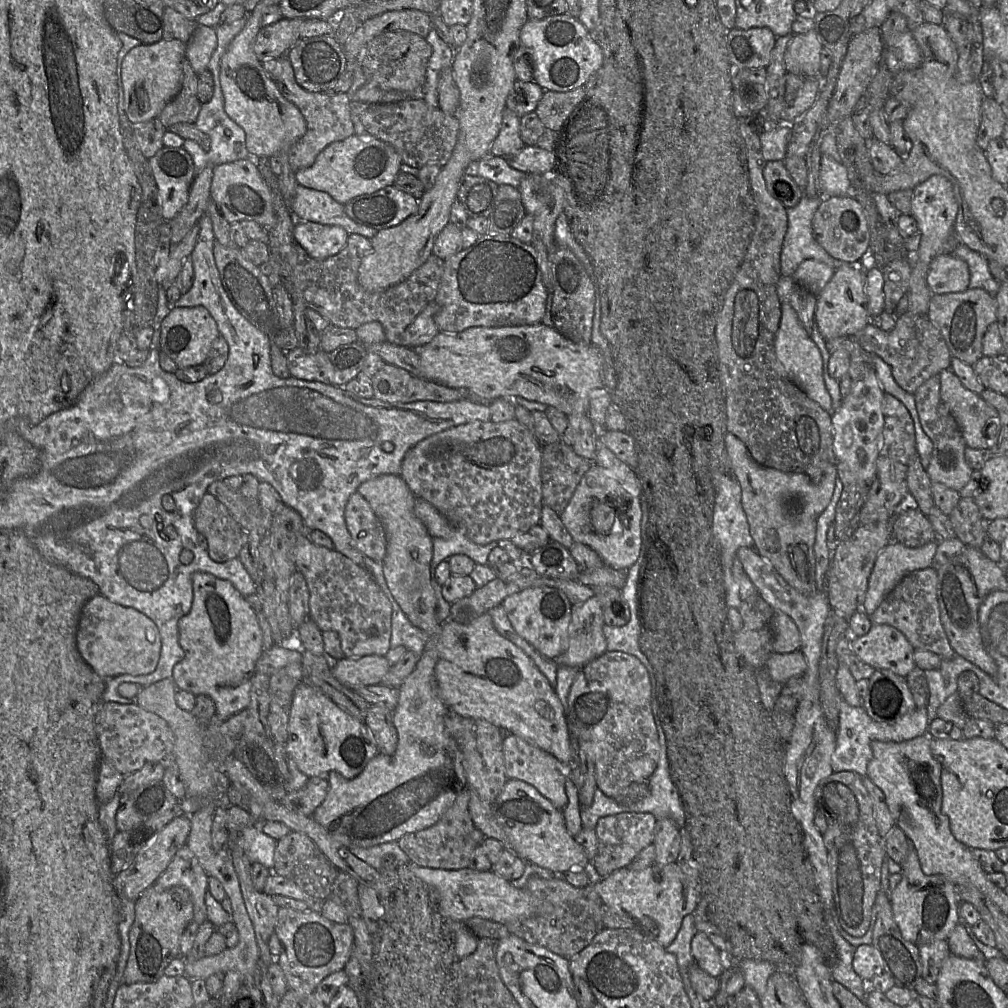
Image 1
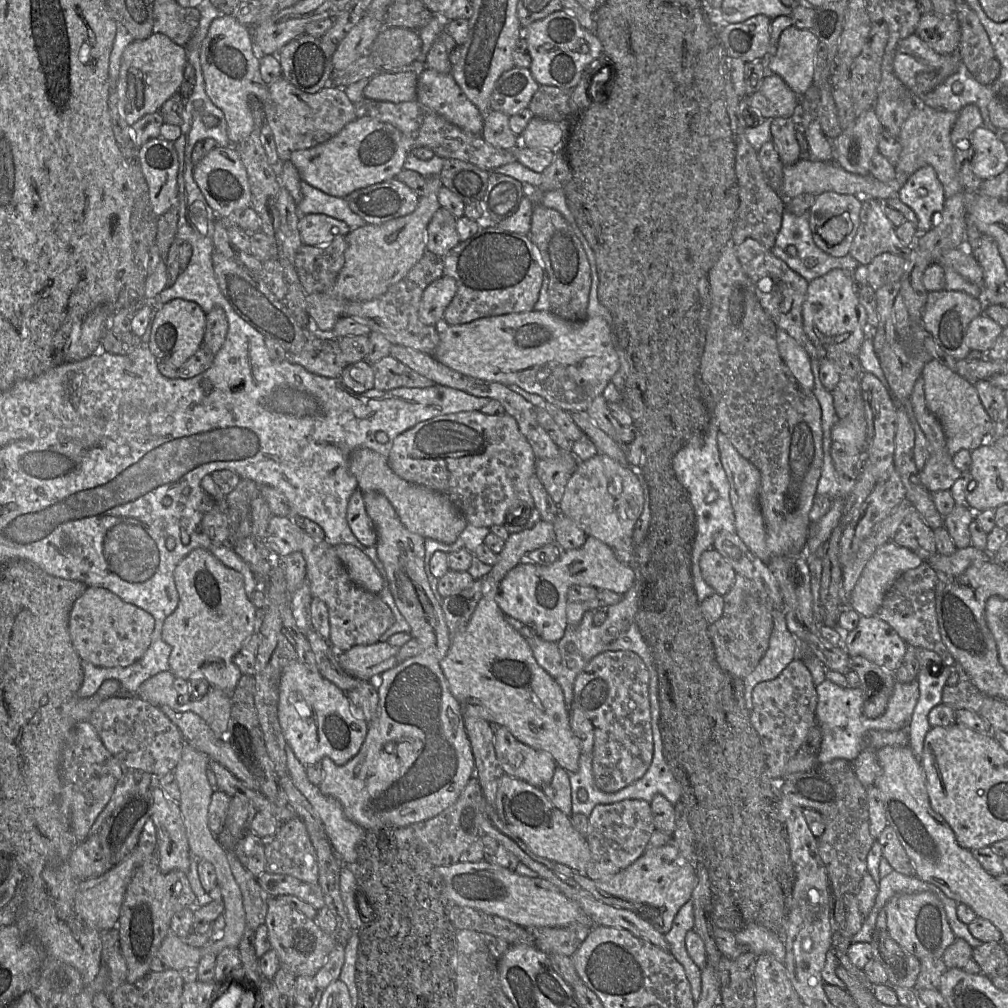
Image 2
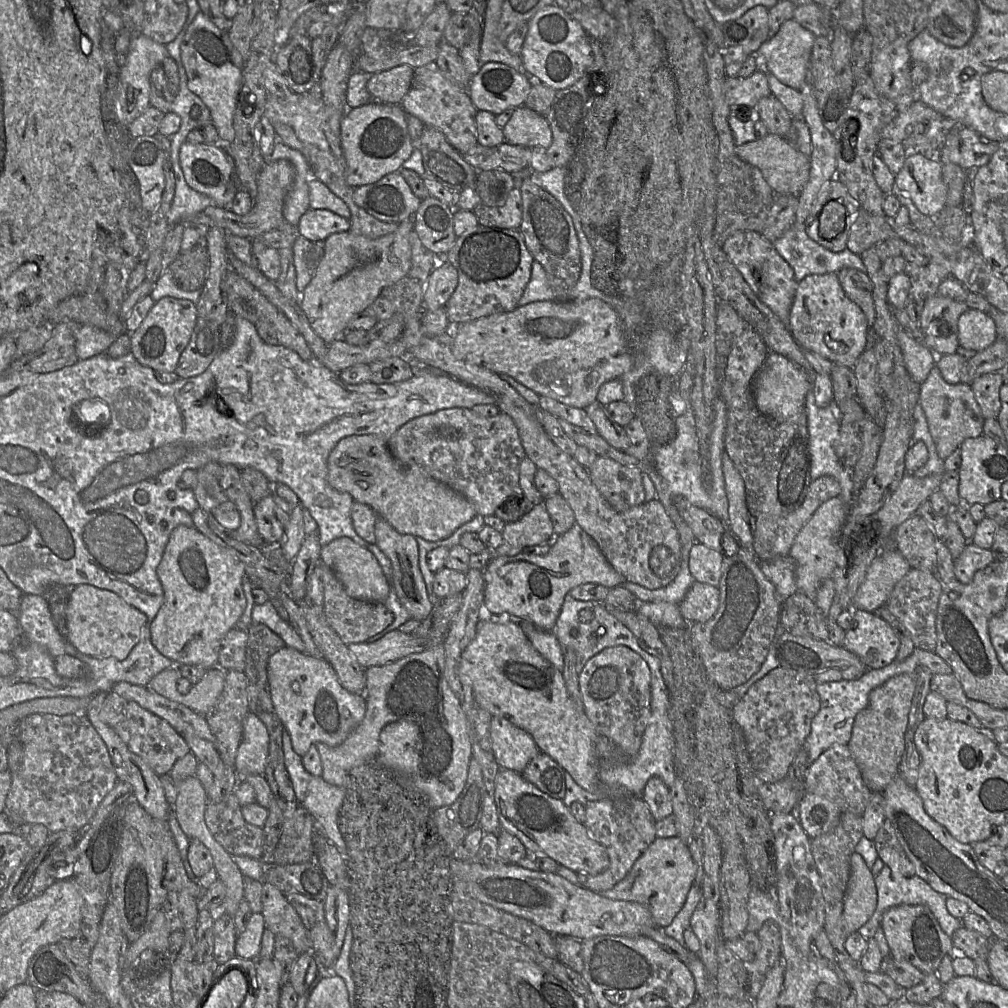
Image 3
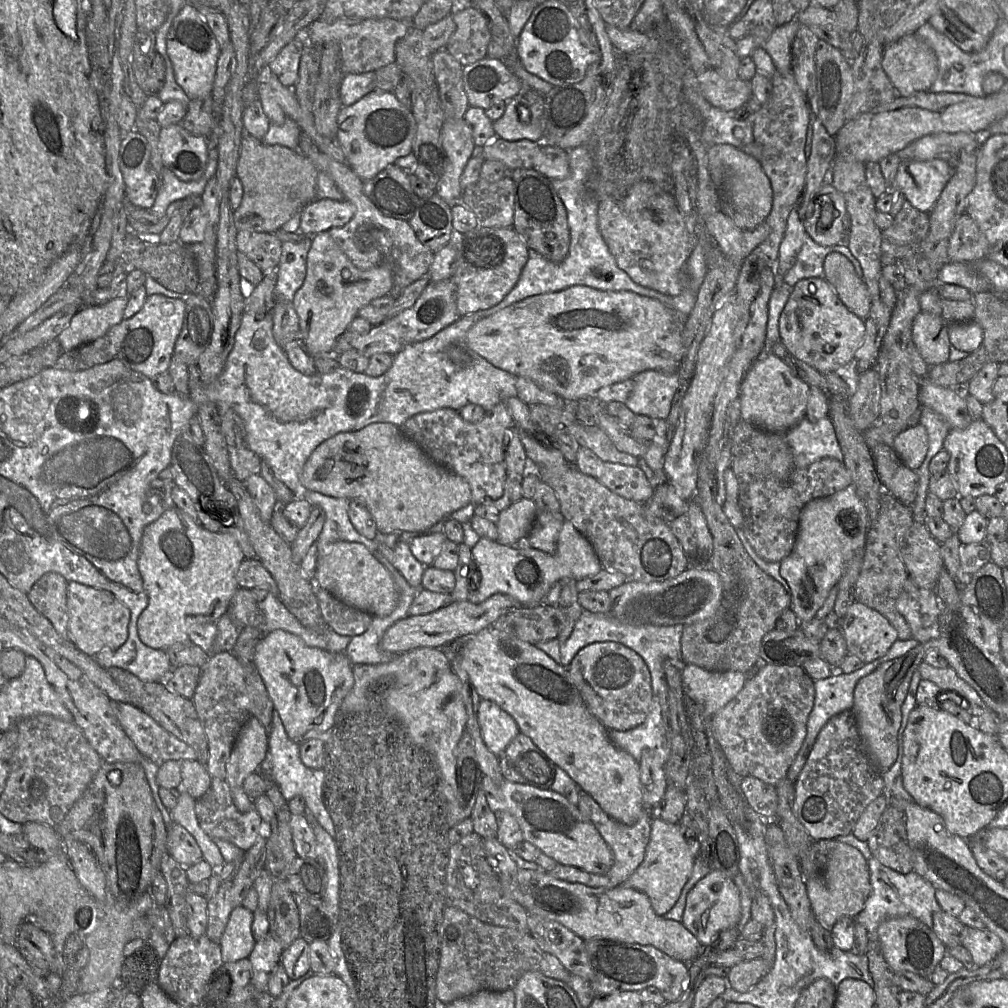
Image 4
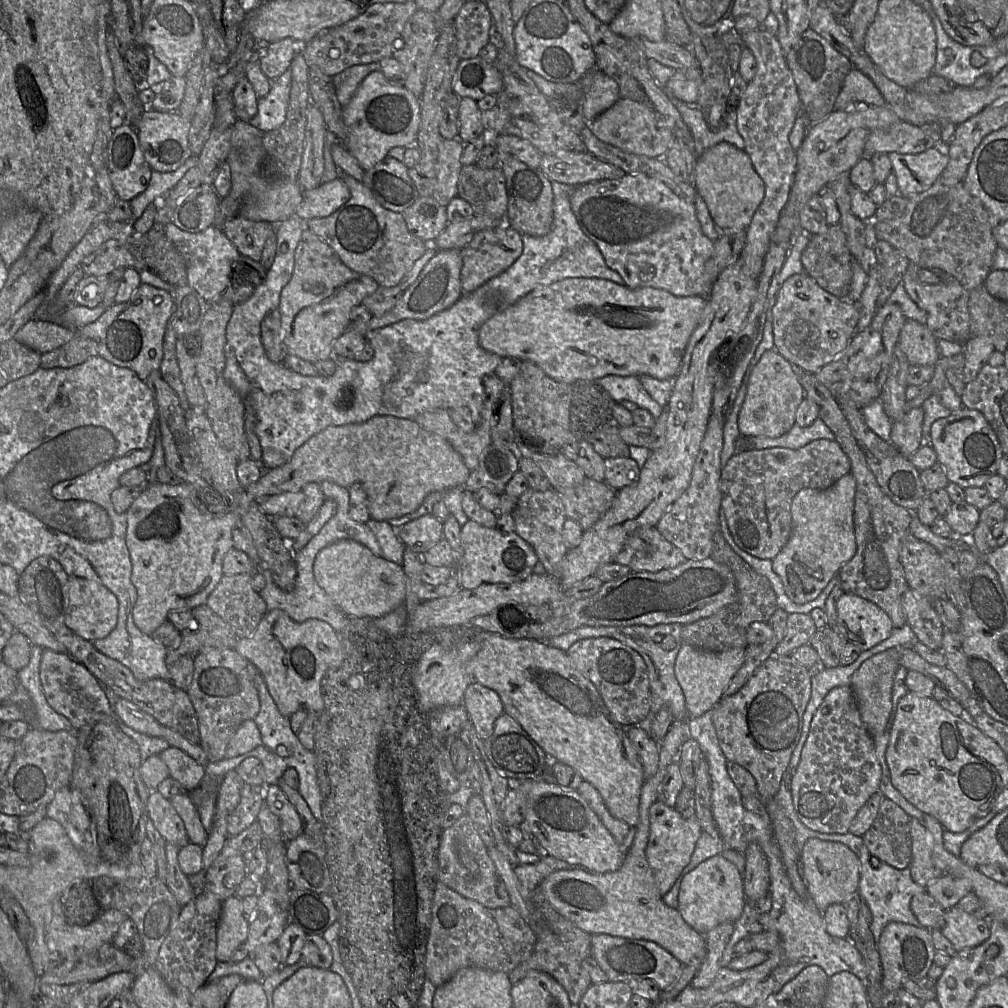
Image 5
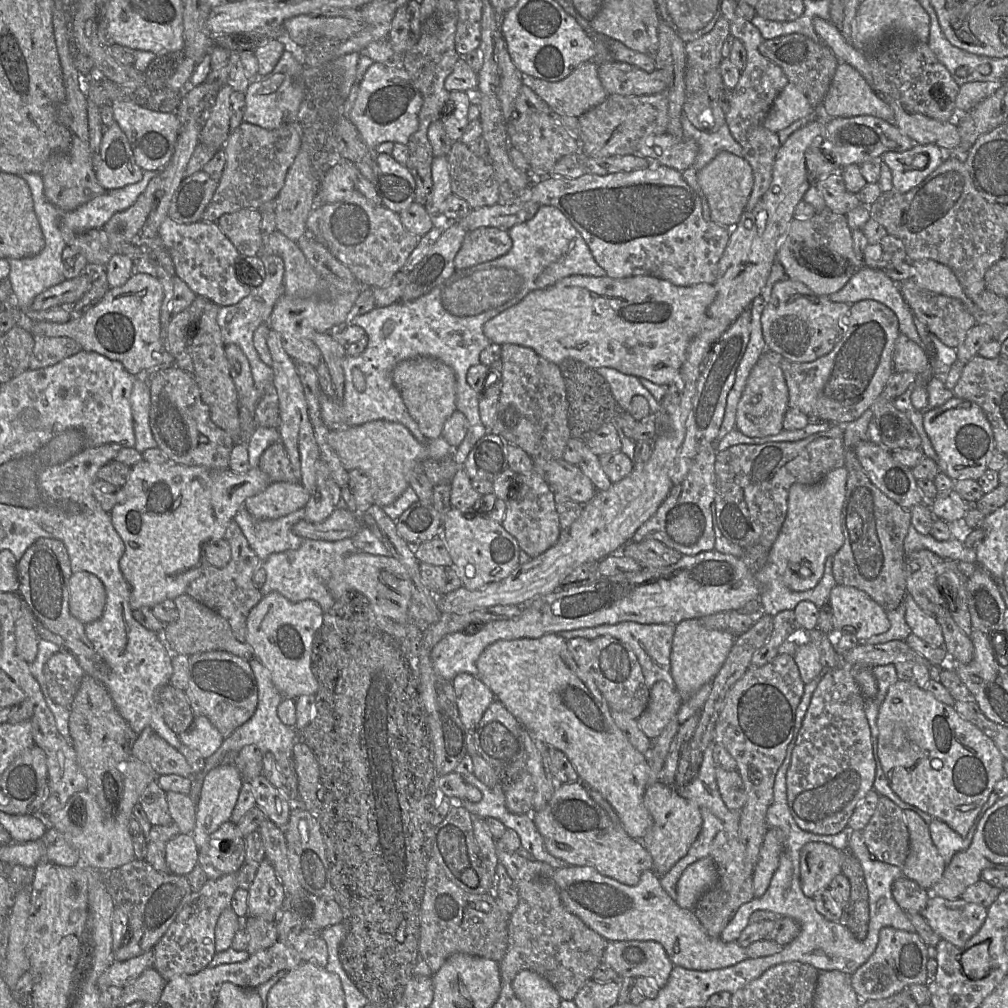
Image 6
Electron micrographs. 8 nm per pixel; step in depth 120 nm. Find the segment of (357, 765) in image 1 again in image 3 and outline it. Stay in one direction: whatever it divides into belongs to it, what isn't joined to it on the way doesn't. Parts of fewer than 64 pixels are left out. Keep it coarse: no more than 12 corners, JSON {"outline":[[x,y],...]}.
{"outline":[[285,646],[267,675],[301,757],[340,745],[364,718],[363,695]]}

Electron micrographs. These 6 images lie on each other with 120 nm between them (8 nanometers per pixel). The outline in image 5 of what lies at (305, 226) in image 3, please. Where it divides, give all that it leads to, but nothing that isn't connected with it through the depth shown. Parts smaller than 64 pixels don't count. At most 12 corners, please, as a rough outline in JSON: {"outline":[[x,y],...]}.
{"outline":[[341,176],[304,192],[304,222],[331,215],[350,199]]}

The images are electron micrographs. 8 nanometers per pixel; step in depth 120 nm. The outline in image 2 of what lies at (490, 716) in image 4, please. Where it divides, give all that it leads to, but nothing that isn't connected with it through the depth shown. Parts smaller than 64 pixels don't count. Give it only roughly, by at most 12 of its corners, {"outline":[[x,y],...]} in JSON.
{"outline":[[503,726],[494,748],[504,774],[539,788],[558,766]]}

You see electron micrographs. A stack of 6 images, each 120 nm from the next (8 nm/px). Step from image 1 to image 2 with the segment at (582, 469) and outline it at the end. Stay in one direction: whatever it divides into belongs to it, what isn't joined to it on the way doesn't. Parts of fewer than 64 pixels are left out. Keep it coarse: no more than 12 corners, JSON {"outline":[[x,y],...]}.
{"outline":[[563,451],[535,474],[557,505],[579,460]]}

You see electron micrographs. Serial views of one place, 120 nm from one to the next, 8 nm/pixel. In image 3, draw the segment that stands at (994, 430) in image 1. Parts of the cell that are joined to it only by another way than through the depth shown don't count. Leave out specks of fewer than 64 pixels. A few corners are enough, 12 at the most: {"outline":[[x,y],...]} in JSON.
{"outline":[[936,365],[919,403],[943,461],[983,435],[971,384],[946,382]]}

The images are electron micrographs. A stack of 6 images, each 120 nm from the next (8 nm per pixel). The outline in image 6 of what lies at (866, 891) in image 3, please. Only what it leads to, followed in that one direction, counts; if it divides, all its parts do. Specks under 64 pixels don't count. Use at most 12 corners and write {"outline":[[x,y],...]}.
{"outline":[[810,842],[800,850],[804,895],[829,889],[842,851]]}

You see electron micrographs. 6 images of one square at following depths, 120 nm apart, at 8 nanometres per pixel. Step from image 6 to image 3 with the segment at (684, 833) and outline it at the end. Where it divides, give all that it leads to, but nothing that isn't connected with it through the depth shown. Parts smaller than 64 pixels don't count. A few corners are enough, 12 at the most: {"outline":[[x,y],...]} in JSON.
{"outline":[[679,836],[656,837],[613,888],[671,924],[695,882]]}

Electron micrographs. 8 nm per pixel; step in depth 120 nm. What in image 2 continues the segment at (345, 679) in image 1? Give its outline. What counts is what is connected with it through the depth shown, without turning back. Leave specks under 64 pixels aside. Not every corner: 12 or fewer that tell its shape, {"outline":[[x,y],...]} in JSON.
{"outline":[[388,642],[355,645],[340,653],[340,667],[370,681],[395,667],[399,653]]}

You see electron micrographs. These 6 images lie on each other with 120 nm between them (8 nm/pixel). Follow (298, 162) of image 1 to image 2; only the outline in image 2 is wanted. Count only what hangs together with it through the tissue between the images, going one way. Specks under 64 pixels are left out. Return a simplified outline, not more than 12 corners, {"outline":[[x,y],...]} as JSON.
{"outline":[[269,85],[266,123],[281,161],[356,118],[344,89]]}

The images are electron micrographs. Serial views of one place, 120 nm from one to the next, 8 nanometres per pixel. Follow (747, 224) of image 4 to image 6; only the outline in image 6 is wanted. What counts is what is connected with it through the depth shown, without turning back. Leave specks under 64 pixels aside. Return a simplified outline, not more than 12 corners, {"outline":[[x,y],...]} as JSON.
{"outline":[[723,151],[697,171],[711,221],[731,230],[753,190],[744,157]]}

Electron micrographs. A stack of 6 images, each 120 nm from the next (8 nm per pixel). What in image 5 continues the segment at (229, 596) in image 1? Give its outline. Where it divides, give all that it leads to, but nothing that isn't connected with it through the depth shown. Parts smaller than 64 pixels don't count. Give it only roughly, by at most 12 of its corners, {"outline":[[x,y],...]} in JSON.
{"outline":[[156,481],[126,512],[147,635],[206,604],[240,515]]}

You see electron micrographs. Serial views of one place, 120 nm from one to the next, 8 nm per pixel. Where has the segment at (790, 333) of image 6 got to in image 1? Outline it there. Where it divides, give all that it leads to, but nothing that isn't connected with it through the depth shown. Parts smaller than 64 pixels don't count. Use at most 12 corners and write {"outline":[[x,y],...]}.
{"outline":[[864,267],[836,269],[817,296],[826,341],[872,322]]}

